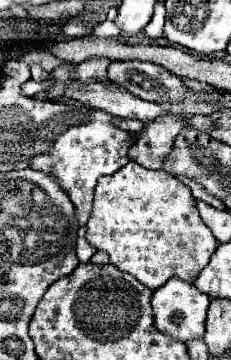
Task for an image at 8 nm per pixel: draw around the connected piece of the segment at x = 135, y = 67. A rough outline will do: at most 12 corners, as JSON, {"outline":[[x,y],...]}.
{"outline":[[144,60],[110,62],[108,78],[158,104],[190,94],[178,76]]}

